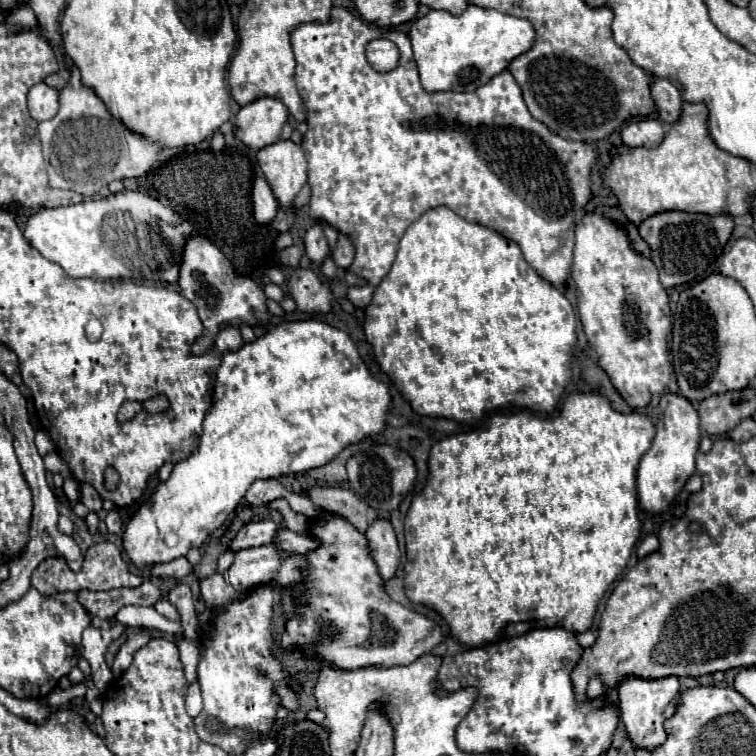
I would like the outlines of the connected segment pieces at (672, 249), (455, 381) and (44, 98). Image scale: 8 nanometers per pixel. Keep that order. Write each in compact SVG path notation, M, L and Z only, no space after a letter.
M661 212L645 218L637 228L641 238L651 248L651 260L659 270L663 288L669 290L681 284L695 284L711 272L731 236L733 218L725 214L707 216L689 212Z
M445 206L427 210L417 222L413 222L407 228L407 232L403 234L403 238L399 242L397 258L391 266L391 272L377 286L375 296L373 296L371 304L367 306L365 314L367 314L365 316L365 336L367 336L369 344L373 346L379 366L383 366L383 370L391 374L391 380L395 382L395 386L399 390L403 390L403 396L407 398L407 402L411 404L411 408L417 414L443 416L443 418L451 418L451 420L457 420L463 424L473 424L473 422L481 420L483 414L497 410L497 408L505 408L505 406L529 408L533 412L551 414L555 410L565 386L571 380L571 368L565 364L565 354L571 354L571 350L577 342L577 334L575 334L577 318L575 318L573 306L569 304L565 294L559 292L549 282L545 282L529 264L525 268L525 258L521 254L521 248L513 240L509 244L509 240L505 236L501 236L499 232L495 232L483 224L467 222L465 218L457 216L453 210L449 210Z
M43 82L35 84L31 90L29 90L29 96L27 96L27 102L29 102L29 112L31 116L37 120L37 122L43 122L43 120L49 120L57 114L59 110L59 92Z

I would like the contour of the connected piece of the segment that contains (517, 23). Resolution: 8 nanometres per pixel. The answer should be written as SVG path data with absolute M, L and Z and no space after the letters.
M469 6L461 16L453 16L447 10L429 10L423 18L415 20L409 32L413 44L413 56L421 74L421 84L427 92L453 90L453 92L475 92L479 86L487 84L493 76L503 72L513 58L521 56L535 44L535 28L529 20L507 16L497 10Z

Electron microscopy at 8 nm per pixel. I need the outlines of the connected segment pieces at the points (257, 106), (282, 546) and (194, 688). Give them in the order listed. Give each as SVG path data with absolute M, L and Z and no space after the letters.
M257 98L241 106L235 118L235 134L243 144L259 150L281 138L281 128L287 122L287 106L279 98Z
M281 528L275 536L275 548L279 552L287 552L287 554L307 554L309 550L315 550L315 546L319 546L315 540L303 536L303 534L295 534L289 532L285 528Z
M195 680L187 689L187 696L185 697L185 706L187 713L192 717L197 717L203 708L203 699L199 682Z

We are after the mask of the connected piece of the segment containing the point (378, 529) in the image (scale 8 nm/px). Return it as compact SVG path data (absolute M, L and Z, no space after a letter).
M377 516L375 522L367 528L365 536L369 540L373 560L379 566L379 574L385 580L391 580L399 566L399 546L397 546L397 536L391 522Z

